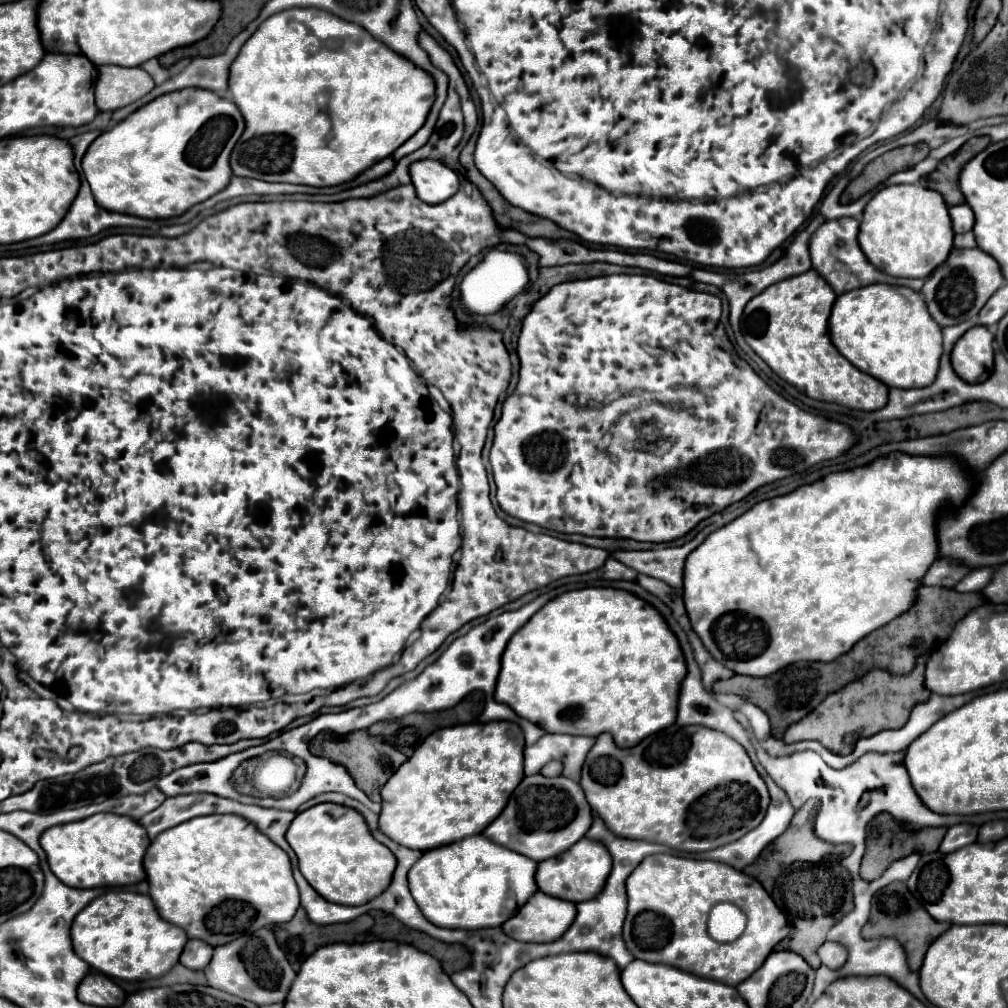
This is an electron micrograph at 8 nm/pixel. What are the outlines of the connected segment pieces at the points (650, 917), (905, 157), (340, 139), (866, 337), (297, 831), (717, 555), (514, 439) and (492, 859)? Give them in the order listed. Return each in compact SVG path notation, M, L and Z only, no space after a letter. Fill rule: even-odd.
M652 854L636 866L626 880L628 916L624 942L634 958L676 966L700 978L736 986L748 978L774 946L788 936L786 916L778 910L762 884L724 862ZM732 902L746 916L748 924L736 942L716 942L706 932L706 920L714 904Z
M918 144L918 146L904 146L904 148L896 148L890 150L886 154L882 154L880 158L872 160L858 178L854 178L846 192L852 198L860 198L864 194L868 194L870 190L874 190L876 186L880 186L888 176L900 172L900 170L908 170L914 164L918 164L920 160L924 160L928 156L930 148L926 144Z
M290 8L264 20L260 28L246 40L238 58L230 66L230 92L232 92L234 104L240 108L240 112L246 118L246 130L230 154L232 172L236 176L258 178L264 182L292 182L292 184L308 184L308 186L334 186L334 184L348 182L368 166L390 156L398 146L402 146L408 138L412 138L422 128L422 124L426 122L428 110L436 100L436 86L430 74L424 74L418 66L412 66L408 58L400 58L400 54L396 54L394 50L388 50L384 42L372 38L362 26L356 26L354 22L342 20L340 16L328 14L320 8Z
M872 284L844 292L832 306L828 328L844 358L890 388L924 388L936 378L942 330L932 322L922 296L910 288Z
M316 804L300 812L292 820L286 832L286 840L298 858L298 868L302 876L308 880L308 884L312 884L318 894L322 894L328 902L334 904L360 906L370 902L388 886L388 882L392 880L392 870L396 868L394 854L384 844L376 842L376 838L372 838L372 832L368 830L368 824L364 822L362 814L340 804Z
M888 454L884 458L876 458L870 464L856 466L850 470L832 472L812 484L804 484L790 494L776 496L770 500L762 500L754 504L748 512L712 532L690 556L684 566L684 600L686 610L692 622L694 632L702 638L702 644L708 652L728 666L736 674L746 676L768 676L776 670L800 662L800 660L836 660L840 654L848 652L852 644L860 638L868 636L876 628L888 624L898 618L906 610L910 610L918 598L918 588L922 586L922 578L928 568L938 560L938 542L936 542L936 512L940 508L960 508L968 494L976 488L976 474L968 474L960 462L952 462L952 458L932 458L932 456L912 456L912 454Z
M614 274L614 276L600 276L600 278L586 278L586 280L572 280L572 282L562 282L554 286L546 296L542 296L530 310L530 314L522 322L522 332L518 338L518 356L520 356L520 380L514 390L504 400L502 406L502 418L494 426L496 436L494 444L490 450L490 464L494 472L494 482L498 486L496 500L500 508L522 520L522 522L534 522L542 528L556 530L562 534L584 534L584 536L600 536L600 538L632 538L640 542L661 543L670 542L674 538L684 536L690 532L700 520L724 510L728 504L742 500L748 496L752 490L782 480L794 472L802 472L816 462L822 460L832 460L840 454L844 454L854 442L854 434L848 426L840 422L826 420L822 416L810 414L800 410L796 404L784 400L780 394L776 394L770 386L764 384L764 380L736 354L732 342L728 340L722 324L720 324L720 312L722 304L720 298L712 294L702 294L688 290L684 286L668 284L660 278L648 276L648 274ZM582 380L582 386L588 386L590 392L596 392L596 396L608 396L608 404L602 406L586 406L586 404L572 404L566 400L566 394L576 388L576 384ZM618 380L618 392L612 392L608 388L608 382ZM630 390L642 390L638 396L644 394L644 400L658 400L658 392L664 392L664 402L672 402L674 396L680 396L684 404L688 404L687 409L676 409L665 406L657 401L647 405L639 405L637 408L624 412L624 408L634 402L634 392Z
M474 834L462 838L460 842L452 842L424 852L422 858L408 872L408 886L422 914L436 926L464 930L494 928L502 926L508 918L512 918L512 914L516 914L516 910L520 910L520 906L524 906L524 902L538 890L534 882L536 866L538 862L534 862L532 858L516 854L514 850L508 850L488 838L482 838L482 834Z

